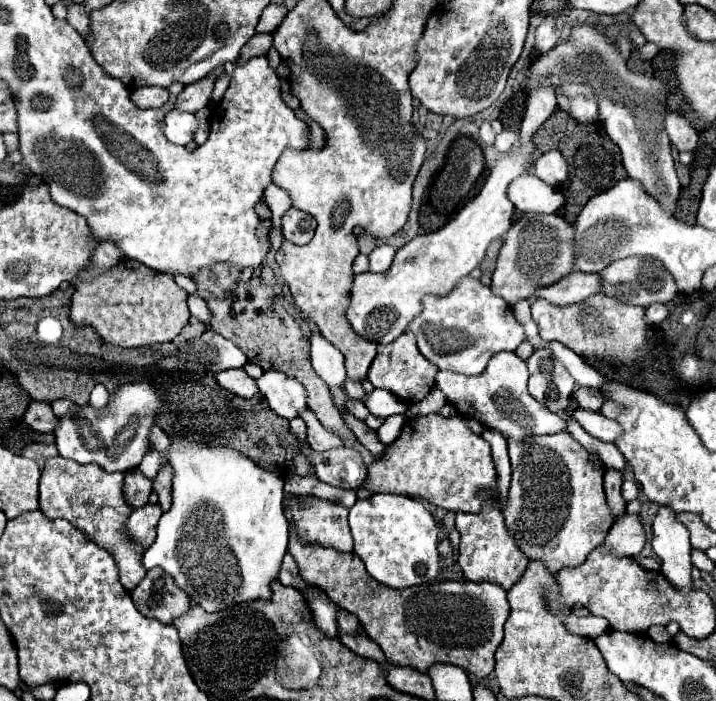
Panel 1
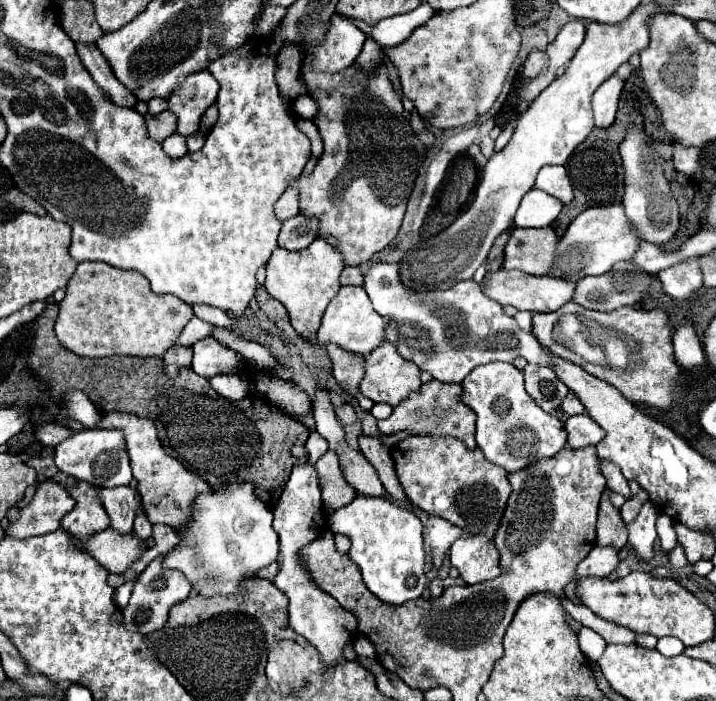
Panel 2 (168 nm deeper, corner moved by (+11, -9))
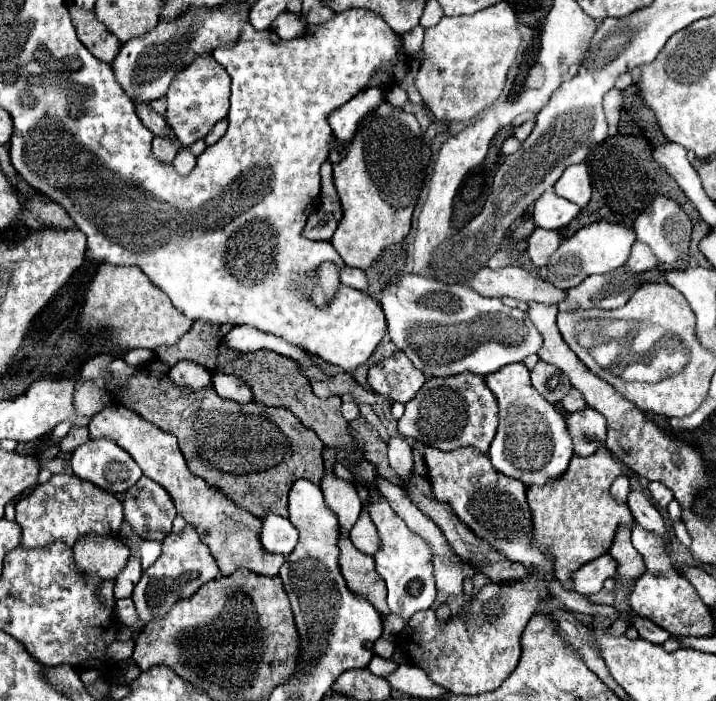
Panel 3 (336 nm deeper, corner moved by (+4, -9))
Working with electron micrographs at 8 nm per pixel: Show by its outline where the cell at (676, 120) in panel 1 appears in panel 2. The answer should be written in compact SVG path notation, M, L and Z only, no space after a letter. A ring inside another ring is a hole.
M676 145L674 153L674 167L676 171L684 173L686 177L694 177L700 169L700 151L698 149L684 149L682 145Z

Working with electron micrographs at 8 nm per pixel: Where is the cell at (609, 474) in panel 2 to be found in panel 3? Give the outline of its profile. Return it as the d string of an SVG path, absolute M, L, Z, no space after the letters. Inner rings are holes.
M631 491L627 505L629 505L629 509L631 509L635 521L637 521L643 529L653 531L653 533L661 535L661 537L667 541L667 529L665 529L663 517L659 515L659 511L651 505L651 501L649 501L641 491L639 491L639 493L637 493L637 491Z

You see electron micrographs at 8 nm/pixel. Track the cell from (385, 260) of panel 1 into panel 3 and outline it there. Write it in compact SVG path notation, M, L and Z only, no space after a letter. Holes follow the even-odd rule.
M409 273L409 275L403 275L399 281L395 283L389 283L387 287L383 287L381 291L381 307L385 311L385 317L387 317L387 333L391 337L391 341L409 357L409 361L425 373L425 377L451 377L451 375L457 375L457 373L475 373L475 375L487 375L491 371L499 371L501 367L509 365L509 363L517 363L517 361L523 361L525 357L529 357L531 353L537 353L543 345L543 339L539 337L539 331L535 329L535 325L531 323L531 319L527 317L527 313L523 313L521 309L511 309L507 305L503 305L501 299L485 299L483 295L475 293L475 289L471 289L469 285L445 285L445 283L439 283L435 279L427 279L423 275L415 275L415 273Z

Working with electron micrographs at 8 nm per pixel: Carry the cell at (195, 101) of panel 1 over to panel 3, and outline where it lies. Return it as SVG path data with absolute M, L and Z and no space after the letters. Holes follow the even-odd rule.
M155 137L153 139L153 153L161 161L173 161L175 153L179 151L179 141L171 141L171 137Z

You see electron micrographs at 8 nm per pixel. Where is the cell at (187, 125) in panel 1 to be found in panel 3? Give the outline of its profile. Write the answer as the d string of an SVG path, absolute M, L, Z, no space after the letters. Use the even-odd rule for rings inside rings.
M183 147L183 149L177 151L177 155L175 155L175 159L173 159L173 167L175 167L181 175L189 173L189 171L195 167L195 155L189 151L189 147Z

